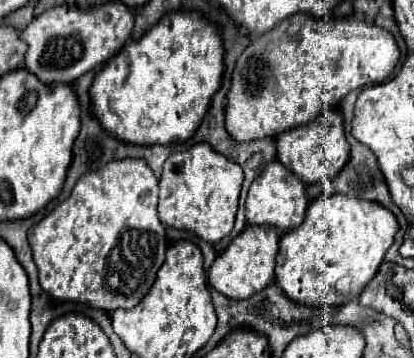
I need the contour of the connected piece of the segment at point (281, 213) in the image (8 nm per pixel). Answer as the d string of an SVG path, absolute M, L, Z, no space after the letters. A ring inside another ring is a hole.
M278 160L270 162L264 172L252 182L248 196L246 196L246 220L248 224L268 224L282 232L288 232L302 224L304 214L308 208L308 198L304 192L302 180L294 176L290 170L286 170Z

